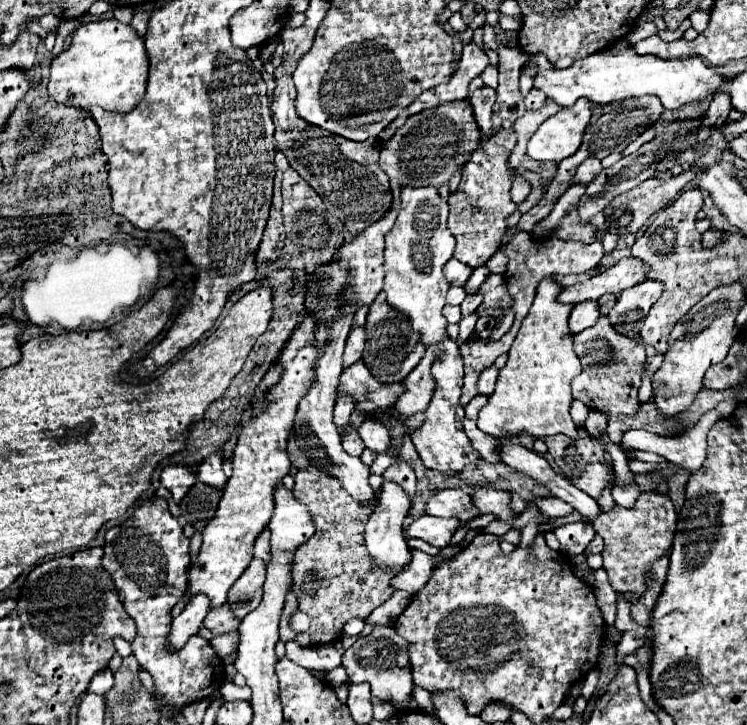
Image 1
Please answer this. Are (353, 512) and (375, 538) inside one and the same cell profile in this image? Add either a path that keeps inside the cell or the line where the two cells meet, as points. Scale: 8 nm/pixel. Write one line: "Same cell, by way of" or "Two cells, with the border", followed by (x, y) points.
Two cells, with the border (373, 508), (373, 513), (370, 515), (368, 523), (366, 523), (364, 533), (365, 546), (368, 555), (370, 556), (372, 565), (377, 570), (397, 573)

